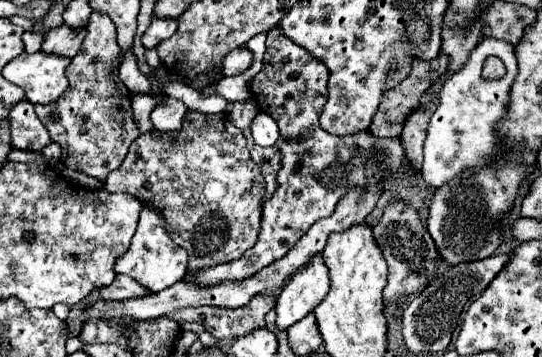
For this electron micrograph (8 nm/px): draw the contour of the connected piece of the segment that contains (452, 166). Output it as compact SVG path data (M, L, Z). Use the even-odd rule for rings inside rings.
M484 37L484 41L470 53L468 63L450 77L442 87L440 107L430 119L428 137L424 141L424 165L422 177L428 185L438 187L462 173L466 167L478 163L490 163L502 155L500 139L494 135L494 123L506 115L510 101L510 85L516 77L516 57L514 47L506 41ZM488 57L498 57L506 65L506 75L502 79L484 79L482 65Z

